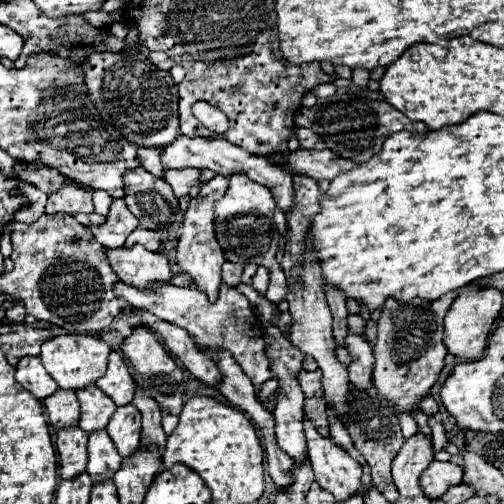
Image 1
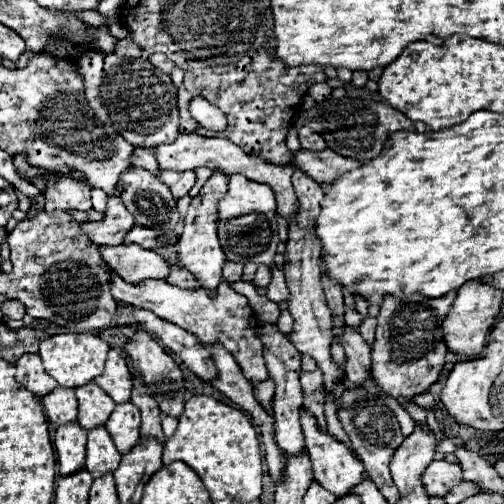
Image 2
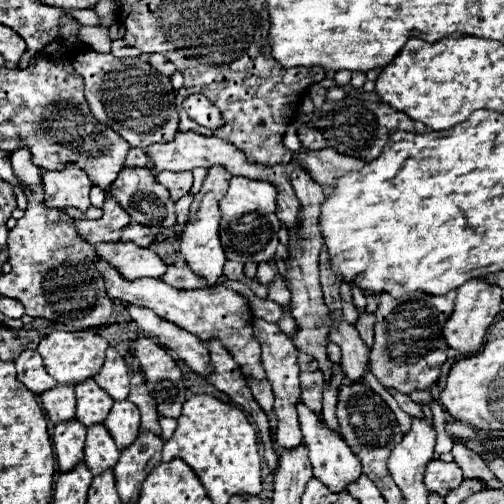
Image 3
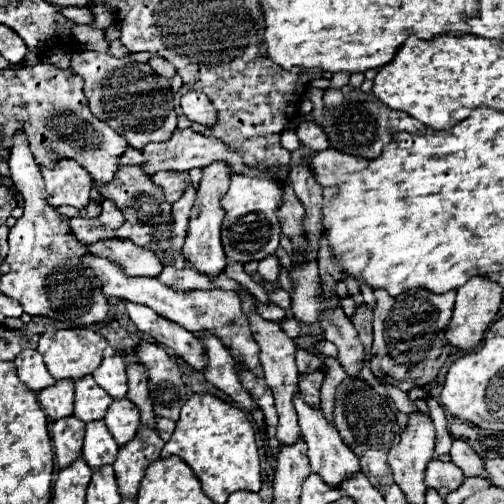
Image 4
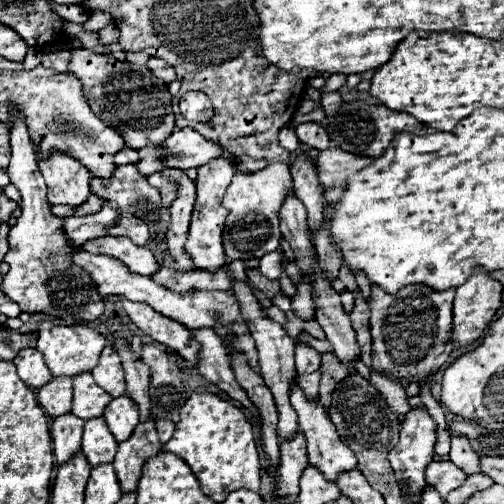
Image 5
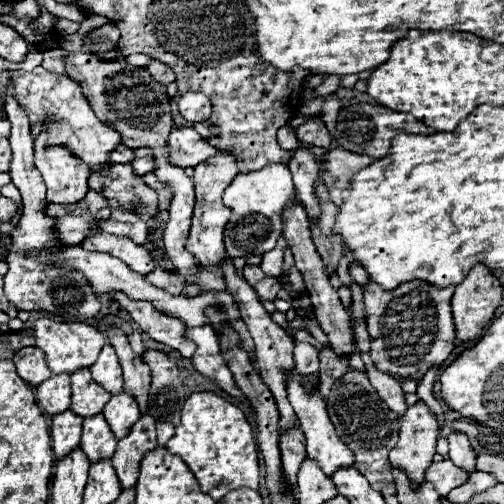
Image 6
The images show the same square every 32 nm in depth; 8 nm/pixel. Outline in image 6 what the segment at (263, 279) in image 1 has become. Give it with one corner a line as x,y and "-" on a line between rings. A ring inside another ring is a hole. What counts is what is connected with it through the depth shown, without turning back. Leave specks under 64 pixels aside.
280,236
276,248
272,252
266,252
262,256
262,262
260,262
260,268
266,276
272,276
272,278
280,278
282,276
282,258
284,258
284,246
286,246
286,240
284,236

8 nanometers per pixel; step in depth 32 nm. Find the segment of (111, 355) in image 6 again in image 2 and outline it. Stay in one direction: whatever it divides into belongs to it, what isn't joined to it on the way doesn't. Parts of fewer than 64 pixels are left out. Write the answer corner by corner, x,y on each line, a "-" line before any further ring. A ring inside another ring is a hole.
118,350
108,352
106,370
102,376
94,380
116,404
128,402
132,396
132,374
124,362
124,358
118,354

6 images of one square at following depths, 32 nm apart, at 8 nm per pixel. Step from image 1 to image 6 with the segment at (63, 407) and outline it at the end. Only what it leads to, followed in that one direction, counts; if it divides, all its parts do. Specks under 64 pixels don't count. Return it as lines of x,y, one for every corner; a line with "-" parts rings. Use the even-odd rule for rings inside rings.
68,374
52,376
50,380
42,382
36,388
38,404
50,416
56,416
60,412
70,410
70,396
72,396
72,392
70,392
70,376

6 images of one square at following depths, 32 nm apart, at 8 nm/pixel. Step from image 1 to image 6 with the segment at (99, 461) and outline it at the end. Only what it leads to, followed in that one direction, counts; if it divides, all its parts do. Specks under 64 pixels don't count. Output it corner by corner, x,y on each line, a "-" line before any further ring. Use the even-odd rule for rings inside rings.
96,414
92,418
84,420
84,430
82,430
82,444
80,448
88,456
88,460
100,462
100,460
110,460
116,452
116,436
108,428
108,422
104,420
102,414

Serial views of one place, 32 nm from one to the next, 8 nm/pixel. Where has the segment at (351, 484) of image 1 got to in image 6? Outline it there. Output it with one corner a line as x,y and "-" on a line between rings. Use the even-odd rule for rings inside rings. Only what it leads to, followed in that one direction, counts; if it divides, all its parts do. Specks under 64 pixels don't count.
292,372
292,376
288,378
288,400
290,400
290,404
292,404
292,408
294,408
296,416
298,416
300,430
306,434
306,450
308,450
308,456
312,460
316,460
316,464
320,464
322,472
330,478
340,468
352,468
354,462
356,462
356,458
354,458
352,450
348,446
344,446
340,442
340,438
336,436
336,430
334,430
334,426
328,420
326,404
322,400
320,392
318,390
316,392
308,392
300,384
300,380
302,380
302,376
296,374
296,372

